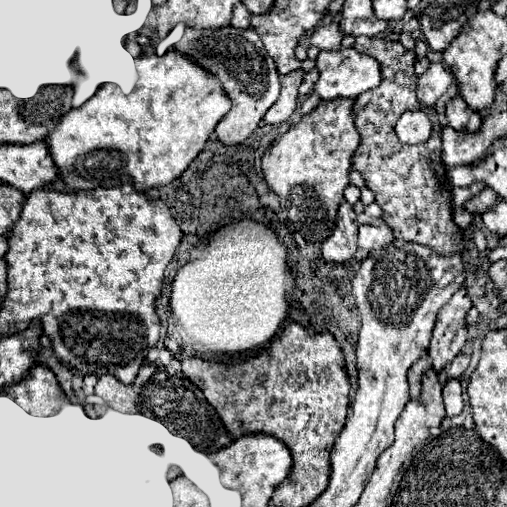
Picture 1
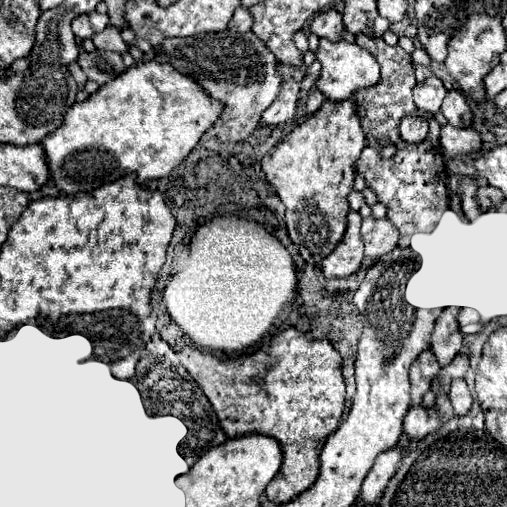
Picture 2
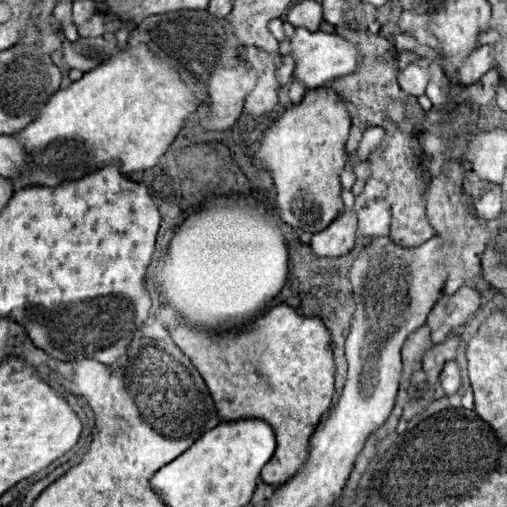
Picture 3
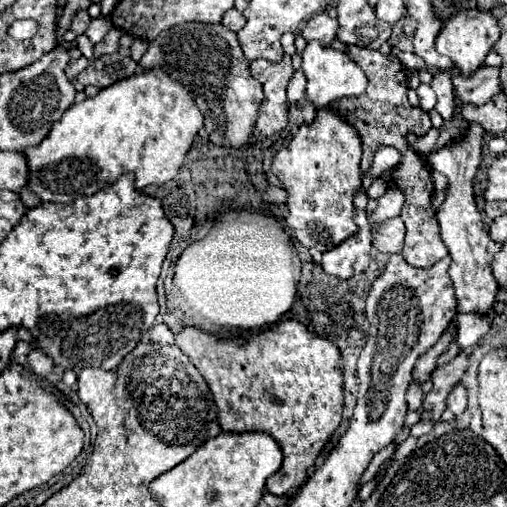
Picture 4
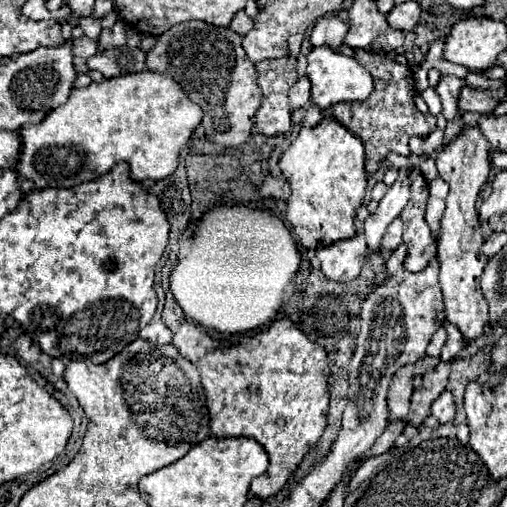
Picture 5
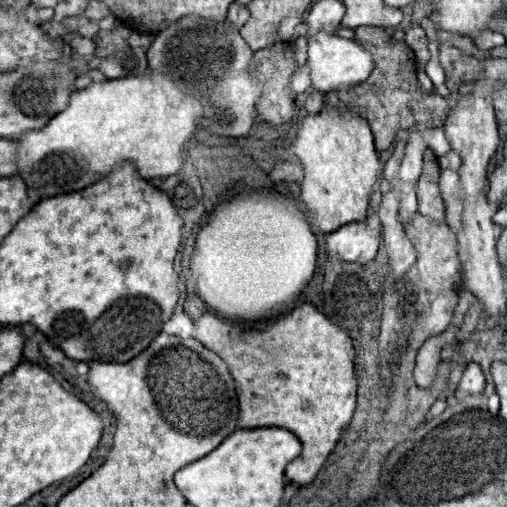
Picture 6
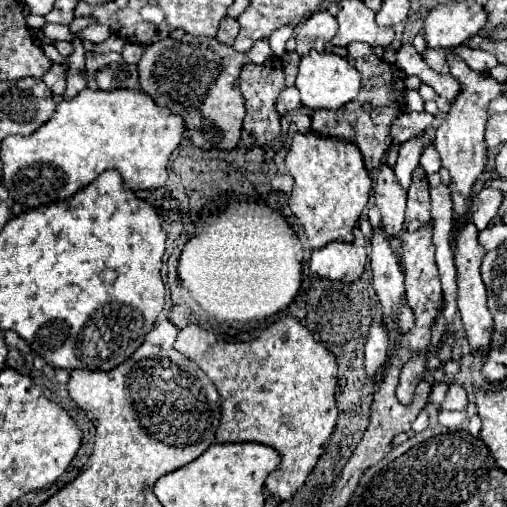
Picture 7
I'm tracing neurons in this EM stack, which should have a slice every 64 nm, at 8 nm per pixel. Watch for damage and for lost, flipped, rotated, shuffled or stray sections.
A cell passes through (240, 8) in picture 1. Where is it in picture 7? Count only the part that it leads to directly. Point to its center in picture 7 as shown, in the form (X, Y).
(229, 28)

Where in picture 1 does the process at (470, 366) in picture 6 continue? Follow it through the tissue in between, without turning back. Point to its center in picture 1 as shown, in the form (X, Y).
(454, 404)

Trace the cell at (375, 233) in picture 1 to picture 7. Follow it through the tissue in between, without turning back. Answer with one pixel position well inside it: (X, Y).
(390, 198)

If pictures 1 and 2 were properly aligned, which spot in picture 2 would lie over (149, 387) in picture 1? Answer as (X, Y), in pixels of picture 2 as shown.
(148, 382)

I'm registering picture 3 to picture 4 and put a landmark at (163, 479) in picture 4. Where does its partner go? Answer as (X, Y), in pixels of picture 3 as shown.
(162, 472)

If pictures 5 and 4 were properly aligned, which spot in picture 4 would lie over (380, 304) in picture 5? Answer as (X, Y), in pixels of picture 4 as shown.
(389, 299)

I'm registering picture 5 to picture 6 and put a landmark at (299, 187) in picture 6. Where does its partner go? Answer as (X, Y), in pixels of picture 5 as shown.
(287, 203)

